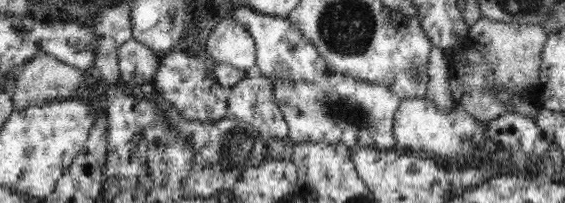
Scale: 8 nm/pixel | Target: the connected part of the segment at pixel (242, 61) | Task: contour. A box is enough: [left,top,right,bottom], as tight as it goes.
[204,18,257,71]

